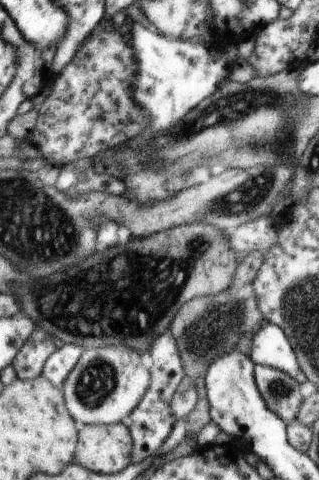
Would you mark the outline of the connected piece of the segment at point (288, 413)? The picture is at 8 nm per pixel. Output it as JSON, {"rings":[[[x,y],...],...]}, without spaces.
{"rings":[[[259,364],[254,365],[254,379],[268,409],[286,423],[291,421],[303,400],[298,383],[283,372]]]}

